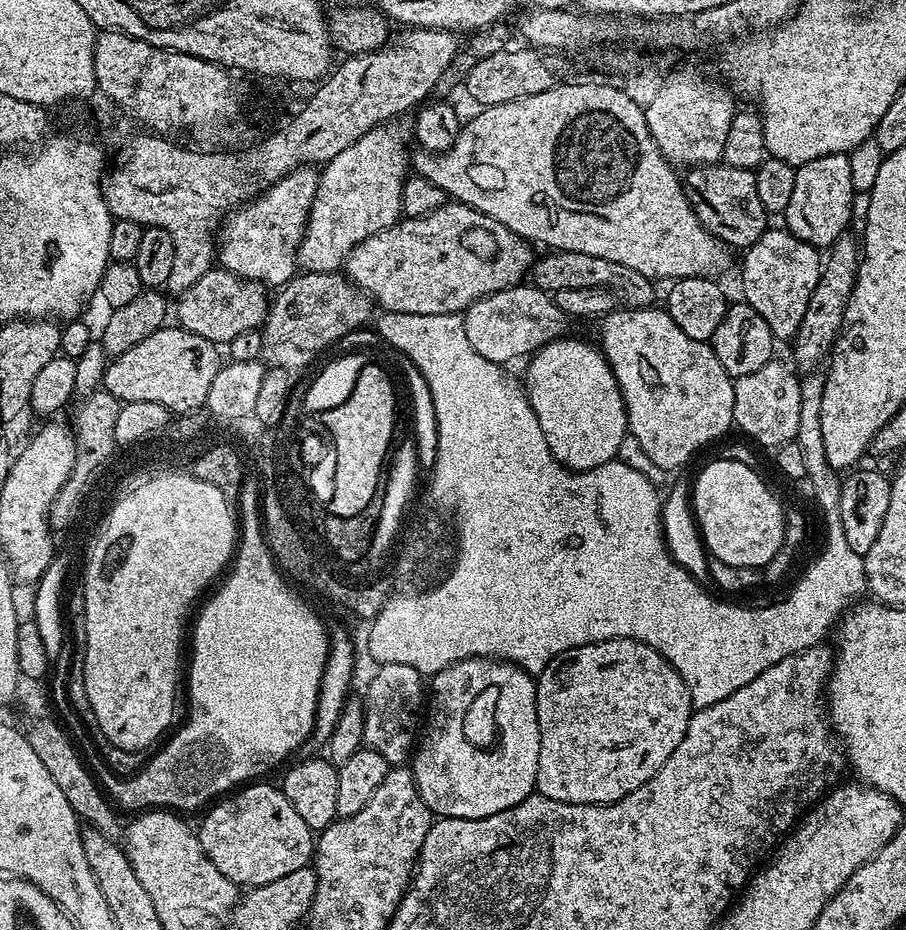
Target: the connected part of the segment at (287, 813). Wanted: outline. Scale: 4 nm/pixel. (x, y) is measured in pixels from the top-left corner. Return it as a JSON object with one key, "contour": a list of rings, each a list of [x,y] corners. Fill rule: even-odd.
{"contour":[[[249,783],[213,803],[203,813],[204,821],[198,827],[200,845],[210,862],[214,862],[230,882],[245,889],[278,882],[278,878],[286,878],[286,874],[294,874],[294,870],[309,867],[314,856],[312,829],[298,818],[294,806],[286,802],[277,785],[275,788],[272,784],[260,783]]]}

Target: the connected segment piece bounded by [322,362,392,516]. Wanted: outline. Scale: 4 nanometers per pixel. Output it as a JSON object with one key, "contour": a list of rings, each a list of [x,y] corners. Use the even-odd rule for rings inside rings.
{"contour":[[[368,362],[346,402],[322,414],[327,416],[330,434],[336,436],[338,445],[336,500],[332,500],[332,508],[336,508],[337,514],[348,516],[368,505],[368,496],[376,489],[376,468],[380,468],[384,444],[388,444],[388,428],[392,428],[392,388],[388,388],[384,372]]]}

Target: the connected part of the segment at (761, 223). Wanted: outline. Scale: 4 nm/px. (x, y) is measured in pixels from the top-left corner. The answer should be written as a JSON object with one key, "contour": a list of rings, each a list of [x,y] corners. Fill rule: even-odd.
{"contour":[[[723,162],[692,166],[687,169],[688,200],[701,224],[725,245],[747,250],[769,227],[769,217],[758,198],[755,171],[736,169]],[[768,219],[768,220],[767,220]]]}

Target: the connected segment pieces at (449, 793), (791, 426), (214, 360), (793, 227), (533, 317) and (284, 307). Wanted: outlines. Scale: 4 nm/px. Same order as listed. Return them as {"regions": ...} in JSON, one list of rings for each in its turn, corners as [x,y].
{"regions":[[[[475,656],[454,662],[431,677],[430,703],[410,767],[422,802],[437,817],[477,820],[502,814],[536,792],[539,749],[536,680],[509,660]]],[[[774,358],[766,362],[760,370],[735,377],[734,380],[732,419],[735,427],[737,429],[740,427],[750,439],[757,440],[762,447],[769,450],[795,441],[799,429],[802,403],[801,377],[796,376],[797,369],[791,363],[788,364],[783,364],[780,358]]],[[[165,326],[158,329],[150,338],[142,338],[134,346],[119,353],[109,363],[108,369],[104,371],[102,381],[103,391],[109,392],[113,398],[123,403],[130,402],[158,402],[168,408],[169,413],[183,414],[200,410],[203,403],[208,400],[210,394],[210,382],[214,382],[214,374],[222,366],[220,352],[213,341],[202,338],[190,330],[179,326]]],[[[839,152],[814,158],[814,162],[806,162],[796,168],[790,206],[786,206],[782,220],[788,223],[785,225],[792,235],[806,241],[807,244],[813,244],[817,250],[824,250],[847,233],[844,231],[852,220],[852,198],[854,191],[847,155]]],[[[517,282],[510,288],[478,298],[478,302],[462,313],[466,339],[474,350],[478,350],[478,354],[482,354],[482,358],[501,366],[508,366],[519,356],[531,357],[547,341],[557,339],[556,304],[551,299],[555,300],[549,293],[528,282]]],[[[301,271],[279,289],[277,296],[271,297],[268,317],[264,319],[262,331],[269,345],[289,344],[300,352],[320,352],[323,348],[339,345],[344,336],[356,329],[363,329],[372,316],[374,301],[367,292],[357,288],[347,275],[335,272]]]]}

